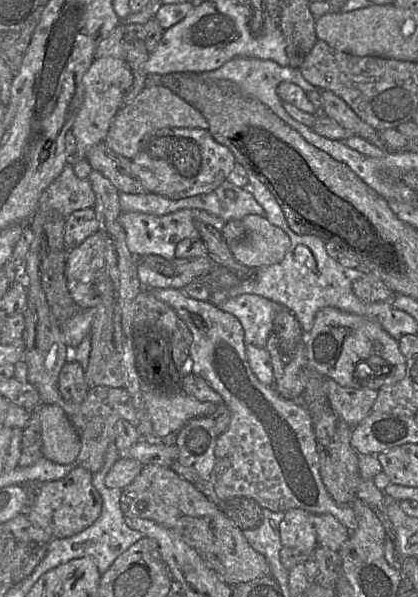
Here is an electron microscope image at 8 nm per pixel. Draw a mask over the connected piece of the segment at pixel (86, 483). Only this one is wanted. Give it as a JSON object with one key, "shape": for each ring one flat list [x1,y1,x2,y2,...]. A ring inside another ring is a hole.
{"shape":[[75,466,60,480,40,484,30,501,31,507,21,513,55,538,67,538,83,531,96,521,102,510,102,498,93,486,92,473,80,466]]}

